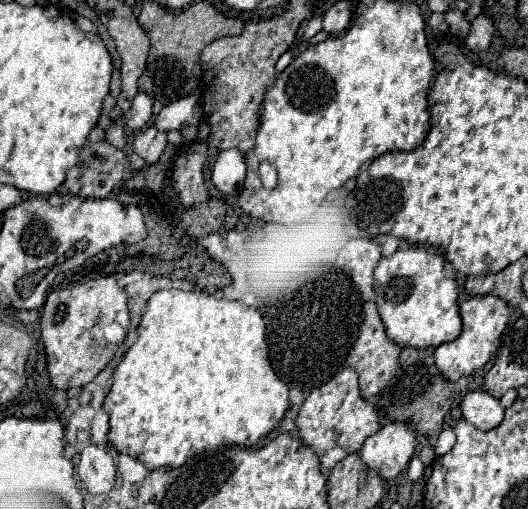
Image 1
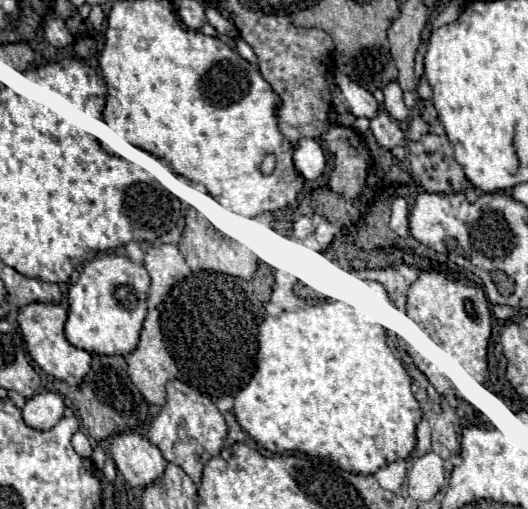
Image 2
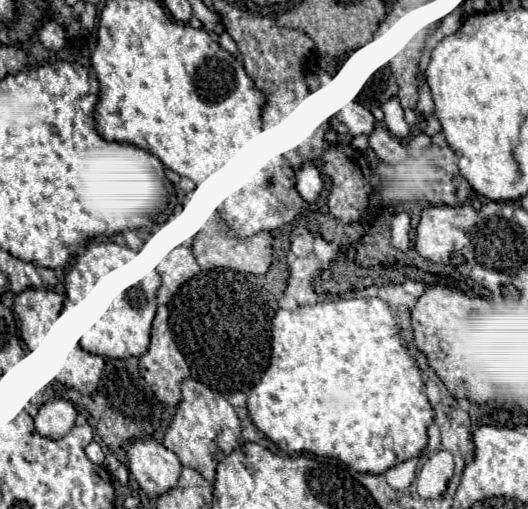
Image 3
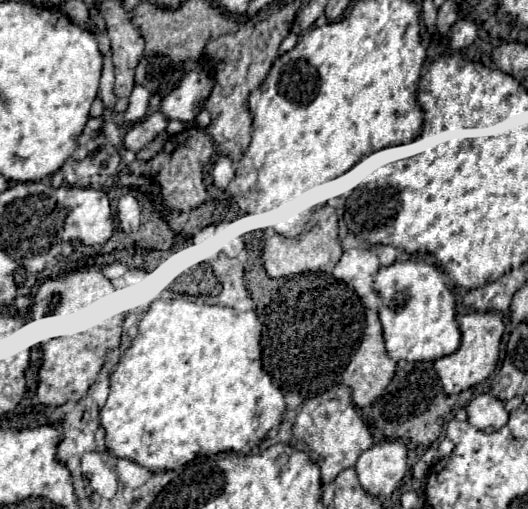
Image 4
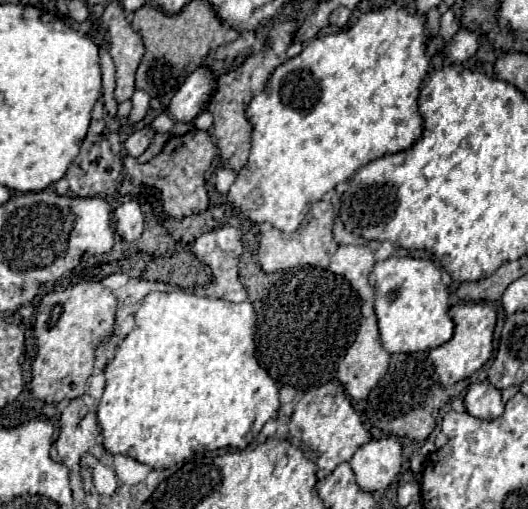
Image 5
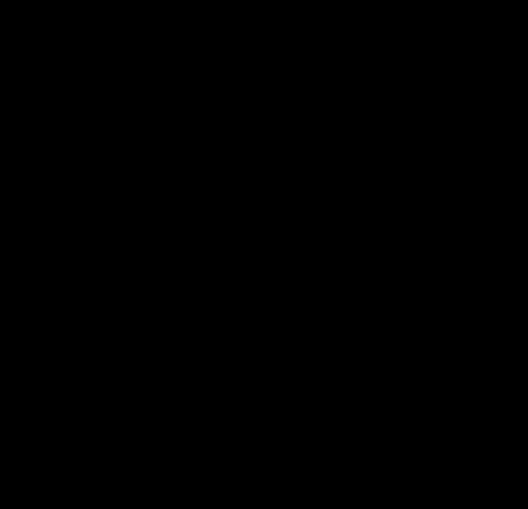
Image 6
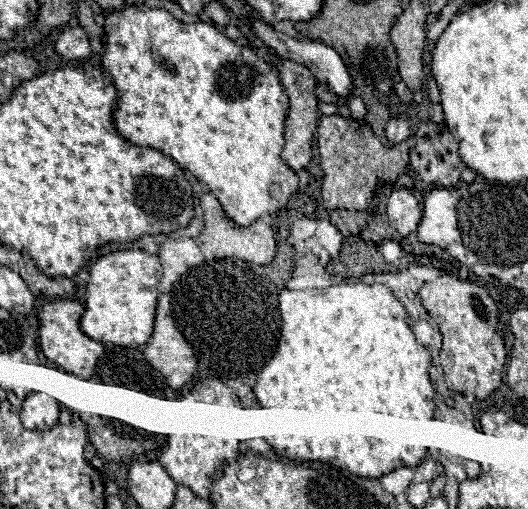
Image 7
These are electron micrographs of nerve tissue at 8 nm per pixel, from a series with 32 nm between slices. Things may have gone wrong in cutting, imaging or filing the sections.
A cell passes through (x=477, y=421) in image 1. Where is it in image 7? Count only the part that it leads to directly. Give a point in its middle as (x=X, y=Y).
(x=40, y=411)

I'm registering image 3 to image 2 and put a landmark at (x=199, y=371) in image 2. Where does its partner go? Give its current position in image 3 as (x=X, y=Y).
(x=208, y=365)

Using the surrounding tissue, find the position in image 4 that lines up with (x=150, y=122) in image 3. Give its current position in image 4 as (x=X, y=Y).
(x=366, y=124)

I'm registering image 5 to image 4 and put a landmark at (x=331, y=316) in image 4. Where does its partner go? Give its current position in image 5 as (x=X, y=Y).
(x=328, y=309)

